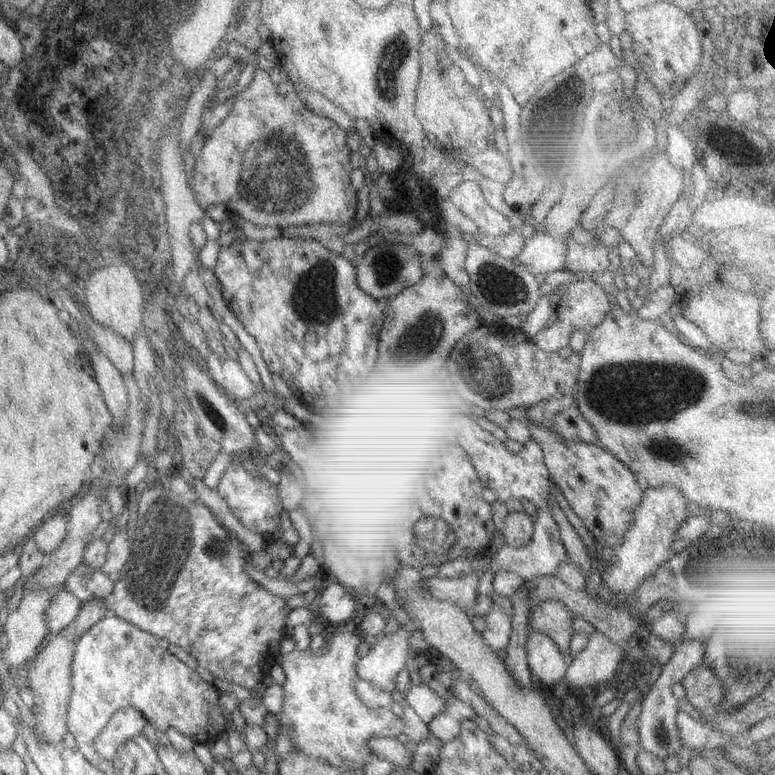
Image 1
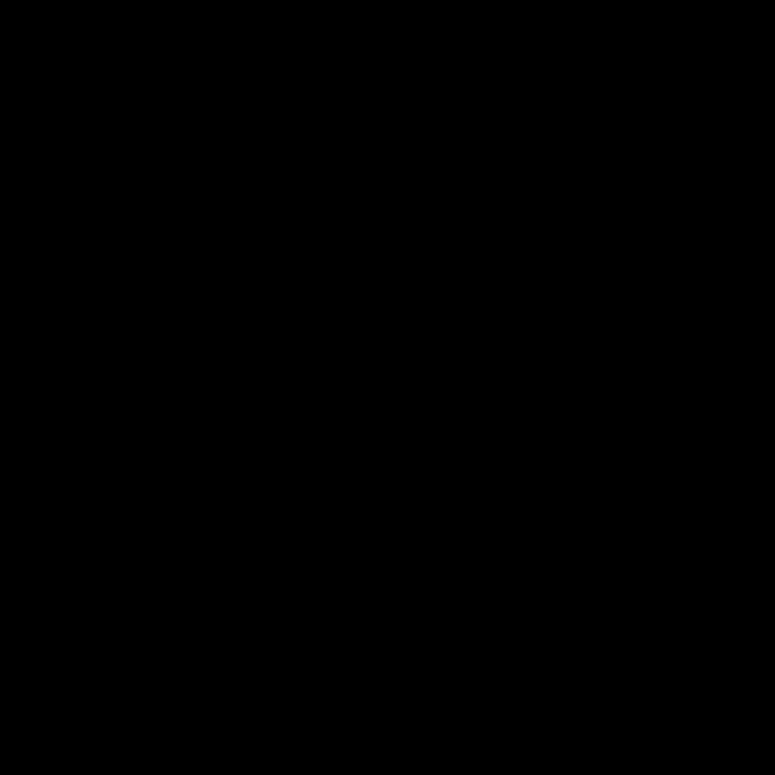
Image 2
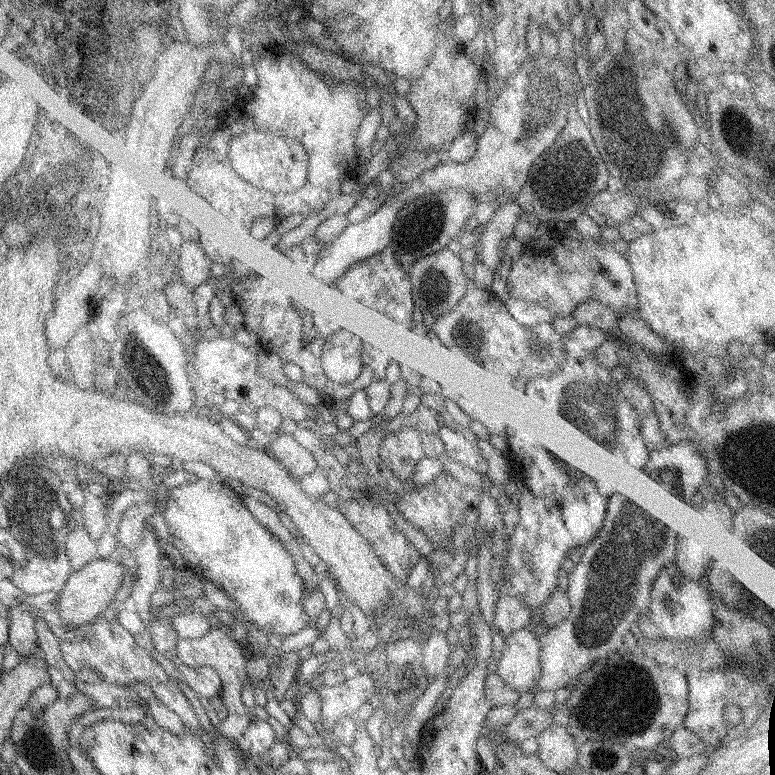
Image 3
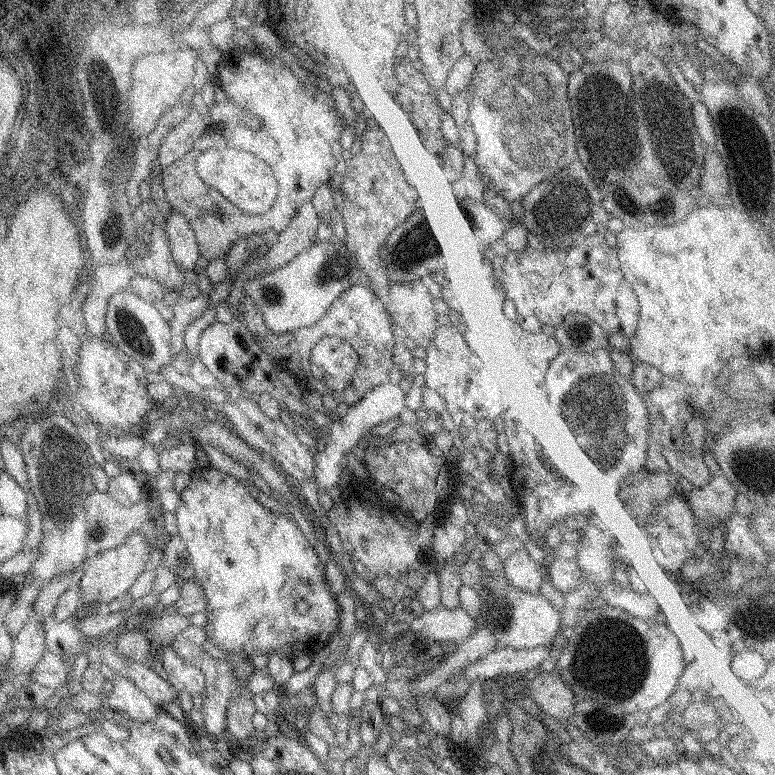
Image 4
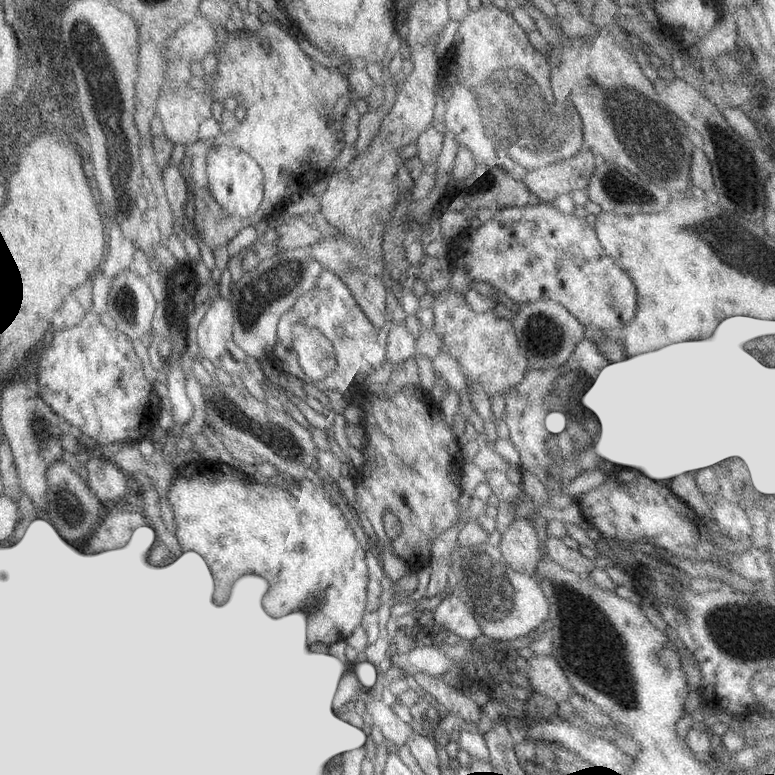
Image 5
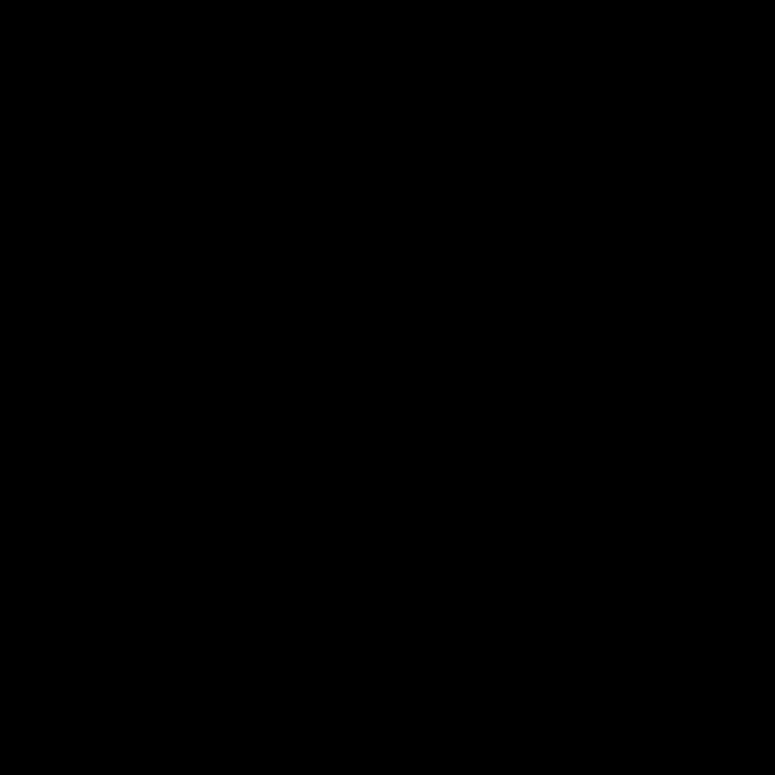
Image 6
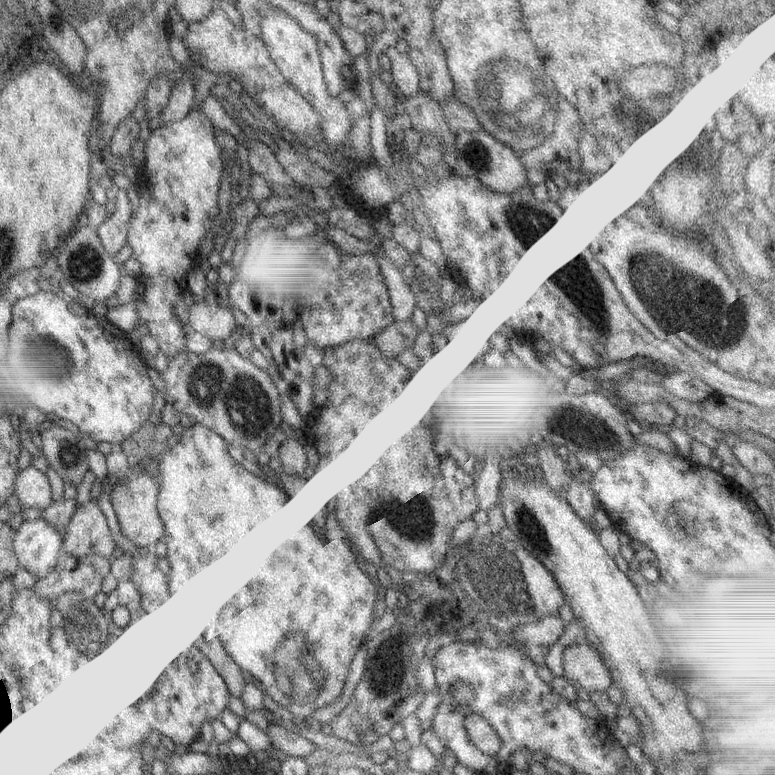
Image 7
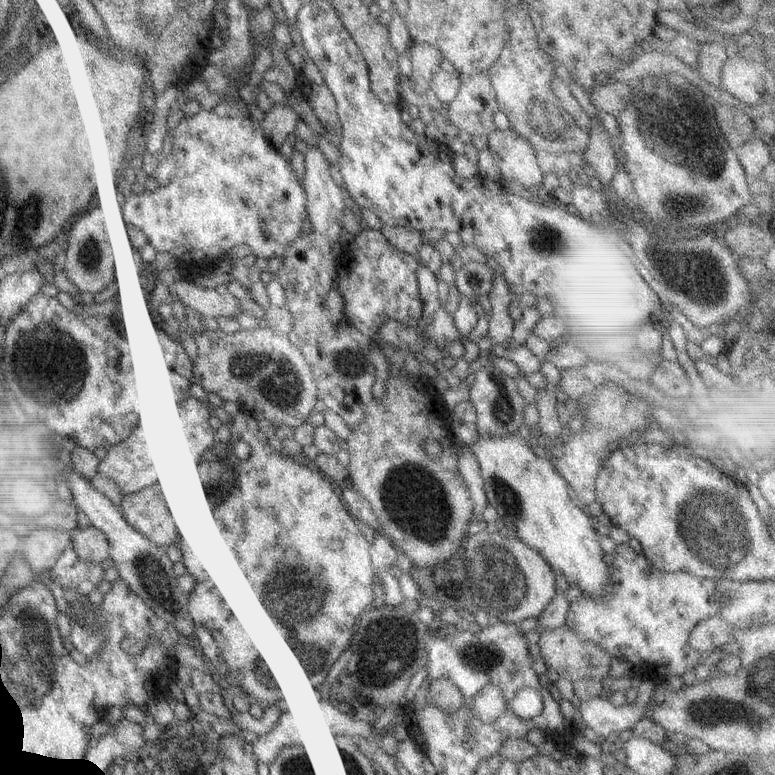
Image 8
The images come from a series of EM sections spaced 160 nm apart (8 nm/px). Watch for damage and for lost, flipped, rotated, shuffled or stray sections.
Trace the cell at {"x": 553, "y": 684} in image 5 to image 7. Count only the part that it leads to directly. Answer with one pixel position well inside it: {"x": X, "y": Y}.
{"x": 582, "y": 668}

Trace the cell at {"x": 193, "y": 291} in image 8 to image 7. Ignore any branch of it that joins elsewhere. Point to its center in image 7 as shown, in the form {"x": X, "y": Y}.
{"x": 216, "y": 323}

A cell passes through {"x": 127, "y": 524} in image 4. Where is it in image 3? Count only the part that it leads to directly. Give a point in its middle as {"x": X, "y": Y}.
{"x": 80, "y": 548}

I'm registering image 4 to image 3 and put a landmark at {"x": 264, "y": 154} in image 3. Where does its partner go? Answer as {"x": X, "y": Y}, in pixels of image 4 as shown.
{"x": 234, "y": 171}

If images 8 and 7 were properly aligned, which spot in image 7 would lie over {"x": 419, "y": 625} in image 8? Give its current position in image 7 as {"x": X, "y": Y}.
{"x": 427, "y": 633}

